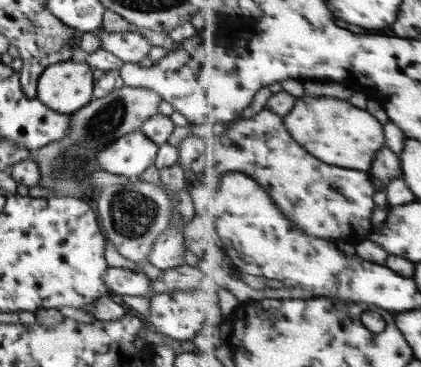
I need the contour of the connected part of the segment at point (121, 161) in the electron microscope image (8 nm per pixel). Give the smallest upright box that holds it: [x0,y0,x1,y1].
[95,132,160,179]

